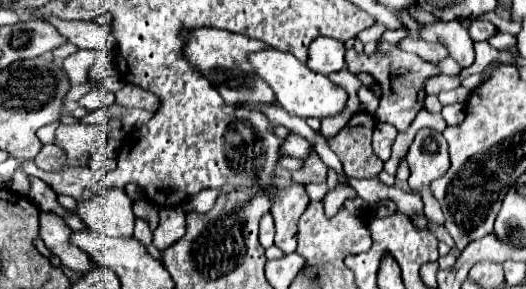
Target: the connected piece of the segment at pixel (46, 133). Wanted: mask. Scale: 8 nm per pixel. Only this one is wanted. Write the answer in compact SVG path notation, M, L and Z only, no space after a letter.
M52 122L52 124L46 124L46 126L38 128L36 136L40 138L40 142L42 142L42 144L50 144L50 142L54 142L54 132L56 132L58 124L60 124L60 122Z

